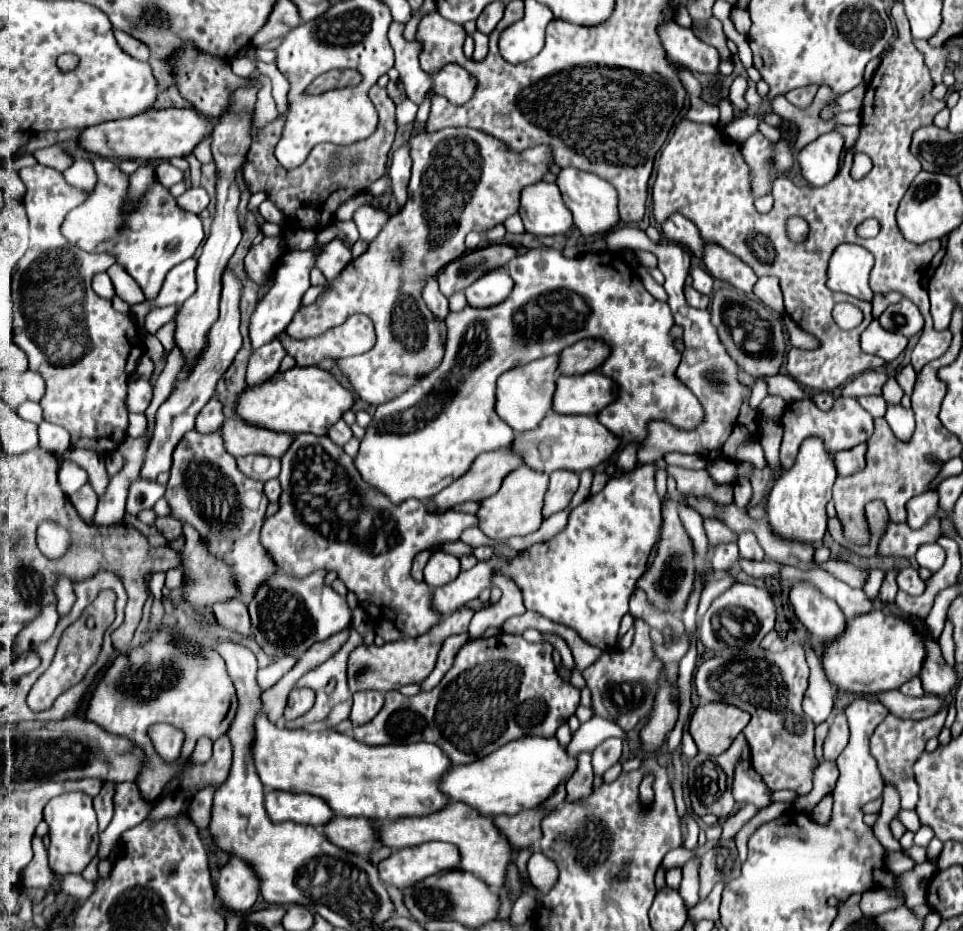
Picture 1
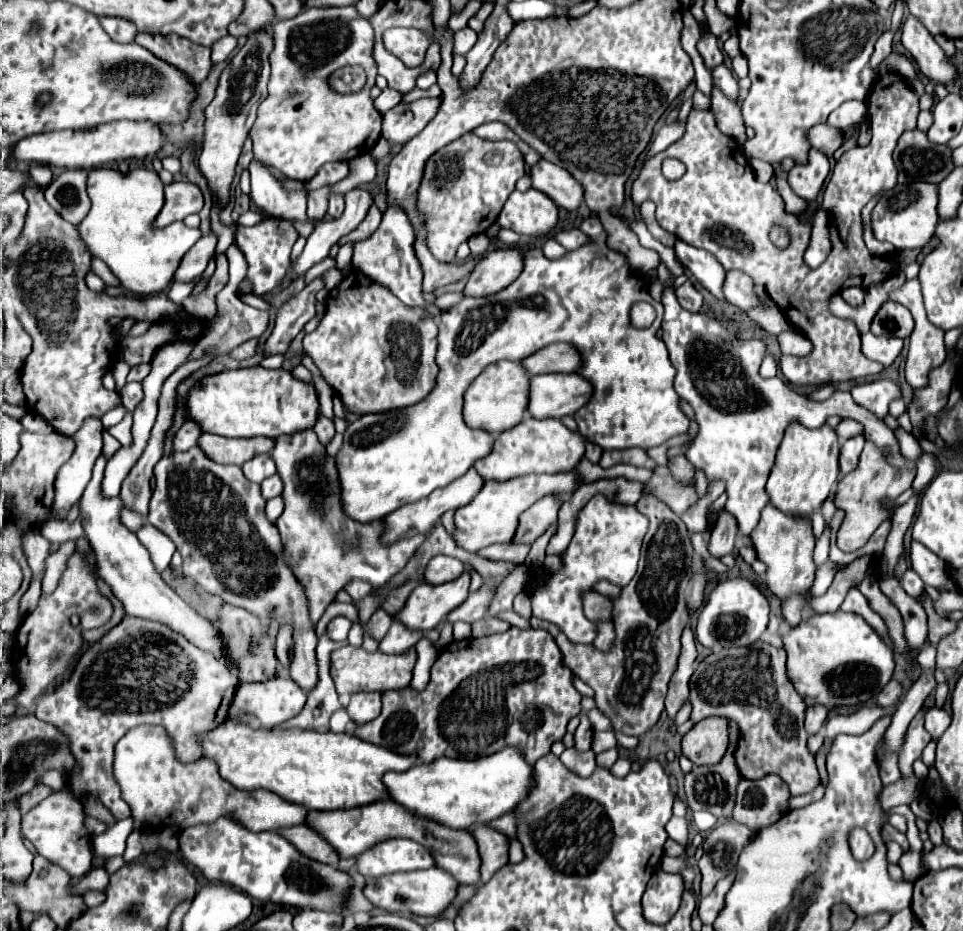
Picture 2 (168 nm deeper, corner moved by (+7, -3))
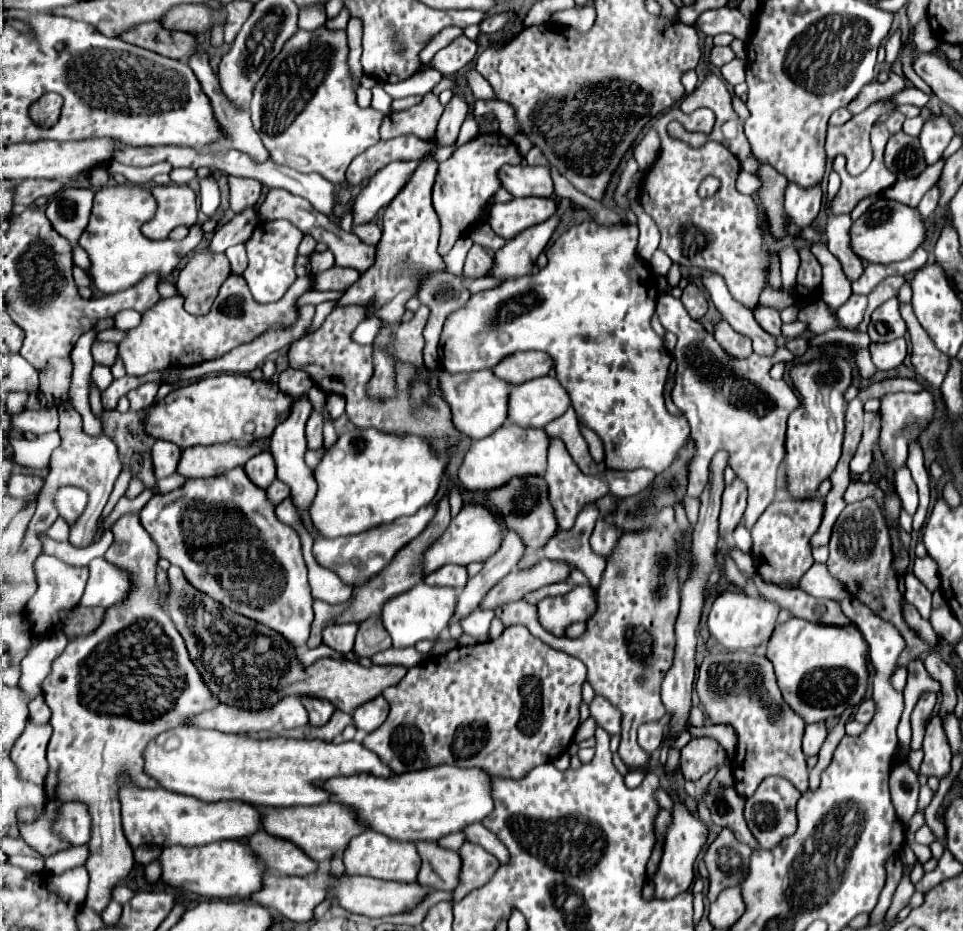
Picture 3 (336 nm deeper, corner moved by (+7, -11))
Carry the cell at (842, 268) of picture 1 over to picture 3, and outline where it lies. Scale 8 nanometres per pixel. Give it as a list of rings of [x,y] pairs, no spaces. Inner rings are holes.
[[[850,296],[848,302],[836,310],[836,318],[846,330],[856,330],[864,318],[864,312],[866,312],[866,296]]]

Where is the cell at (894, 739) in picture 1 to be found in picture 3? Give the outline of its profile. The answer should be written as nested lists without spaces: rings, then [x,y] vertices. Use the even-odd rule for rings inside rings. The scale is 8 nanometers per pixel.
[[[926,692],[922,698],[918,698],[910,722],[912,722],[912,750],[922,748],[922,738],[924,738],[924,718],[934,712],[936,704],[936,692]]]

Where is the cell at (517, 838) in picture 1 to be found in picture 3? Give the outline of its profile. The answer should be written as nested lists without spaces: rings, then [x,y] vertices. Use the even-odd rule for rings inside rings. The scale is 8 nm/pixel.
[[[462,844],[458,850],[460,858],[462,858],[462,870],[460,870],[460,878],[458,878],[458,886],[452,892],[452,902],[462,900],[470,890],[484,886],[484,882],[488,882],[494,874],[494,870],[500,866],[500,862],[486,852],[482,846],[476,844]]]

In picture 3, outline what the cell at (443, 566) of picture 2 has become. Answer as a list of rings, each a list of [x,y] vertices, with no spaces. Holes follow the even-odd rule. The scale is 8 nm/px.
[[[446,564],[440,570],[432,572],[424,582],[430,586],[450,586],[450,588],[462,590],[466,586],[466,580],[468,580],[468,572],[464,566]]]

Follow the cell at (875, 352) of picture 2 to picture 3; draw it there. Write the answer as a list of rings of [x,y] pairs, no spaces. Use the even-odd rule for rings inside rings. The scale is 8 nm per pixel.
[[[898,338],[898,340],[886,342],[886,344],[872,344],[870,356],[872,356],[876,370],[892,370],[892,368],[900,366],[906,358],[906,340]]]

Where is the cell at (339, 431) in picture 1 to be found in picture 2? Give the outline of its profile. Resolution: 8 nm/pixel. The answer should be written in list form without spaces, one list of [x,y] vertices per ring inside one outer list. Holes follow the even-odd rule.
[[[320,416],[318,422],[316,422],[316,426],[314,426],[314,432],[316,432],[318,440],[326,446],[326,444],[334,438],[334,434],[336,434],[336,430],[334,430],[334,422],[328,420],[328,418],[324,418],[324,416]]]

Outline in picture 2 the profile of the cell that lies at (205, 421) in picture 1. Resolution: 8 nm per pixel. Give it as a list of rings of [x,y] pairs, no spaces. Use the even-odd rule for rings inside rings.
[[[186,420],[184,426],[174,436],[174,450],[190,450],[198,444],[202,428],[194,420]]]

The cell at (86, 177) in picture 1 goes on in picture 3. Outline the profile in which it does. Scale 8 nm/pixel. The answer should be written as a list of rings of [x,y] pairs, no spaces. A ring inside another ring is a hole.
[[[66,188],[60,194],[56,194],[46,206],[46,218],[52,222],[54,230],[58,230],[58,234],[62,234],[66,240],[72,242],[74,264],[80,266],[82,270],[90,268],[90,260],[88,260],[88,254],[78,244],[78,238],[82,236],[82,232],[88,226],[92,198],[94,198],[92,190]]]

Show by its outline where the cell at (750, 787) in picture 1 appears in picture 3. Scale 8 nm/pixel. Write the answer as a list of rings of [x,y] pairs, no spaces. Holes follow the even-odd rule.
[[[770,776],[770,778],[764,778],[762,784],[758,786],[758,790],[754,792],[754,796],[746,800],[744,818],[746,818],[748,828],[752,830],[754,838],[758,840],[760,848],[770,850],[770,848],[778,846],[778,842],[782,842],[782,838],[788,838],[790,834],[794,834],[798,798],[800,798],[800,792],[790,782],[786,782],[786,778]]]

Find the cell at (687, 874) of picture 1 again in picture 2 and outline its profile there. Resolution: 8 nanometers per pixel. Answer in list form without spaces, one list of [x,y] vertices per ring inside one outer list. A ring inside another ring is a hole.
[[[672,816],[670,818],[670,822],[666,824],[666,832],[668,832],[668,836],[672,838],[672,840],[676,840],[678,844],[682,844],[682,846],[688,846],[688,826],[686,826],[686,820],[684,818],[676,818],[676,816]]]

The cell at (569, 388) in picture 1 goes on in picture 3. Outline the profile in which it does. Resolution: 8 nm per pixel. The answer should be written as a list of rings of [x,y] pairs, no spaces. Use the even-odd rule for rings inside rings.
[[[550,376],[534,378],[510,388],[508,422],[522,428],[544,428],[570,406],[568,392]]]

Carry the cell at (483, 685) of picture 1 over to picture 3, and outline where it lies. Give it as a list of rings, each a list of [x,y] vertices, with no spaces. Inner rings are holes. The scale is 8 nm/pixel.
[[[510,626],[492,642],[458,646],[440,656],[408,668],[406,676],[382,692],[390,704],[386,722],[364,738],[364,746],[378,754],[394,774],[424,770],[440,764],[480,768],[486,774],[520,780],[534,766],[556,760],[564,754],[580,724],[580,688],[586,680],[586,666],[566,652],[558,652],[534,638],[524,626]]]

